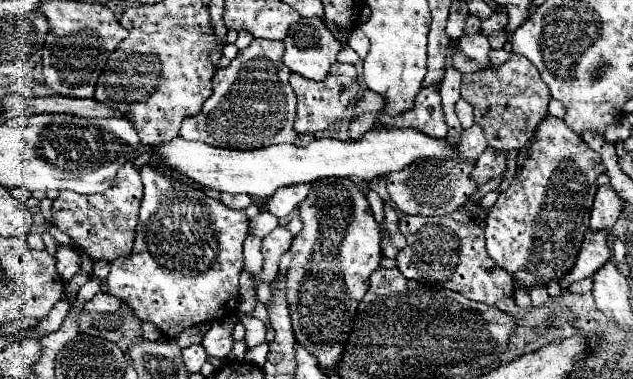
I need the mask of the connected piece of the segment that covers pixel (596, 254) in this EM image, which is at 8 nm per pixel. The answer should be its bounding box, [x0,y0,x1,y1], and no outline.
[560,230,612,290]

